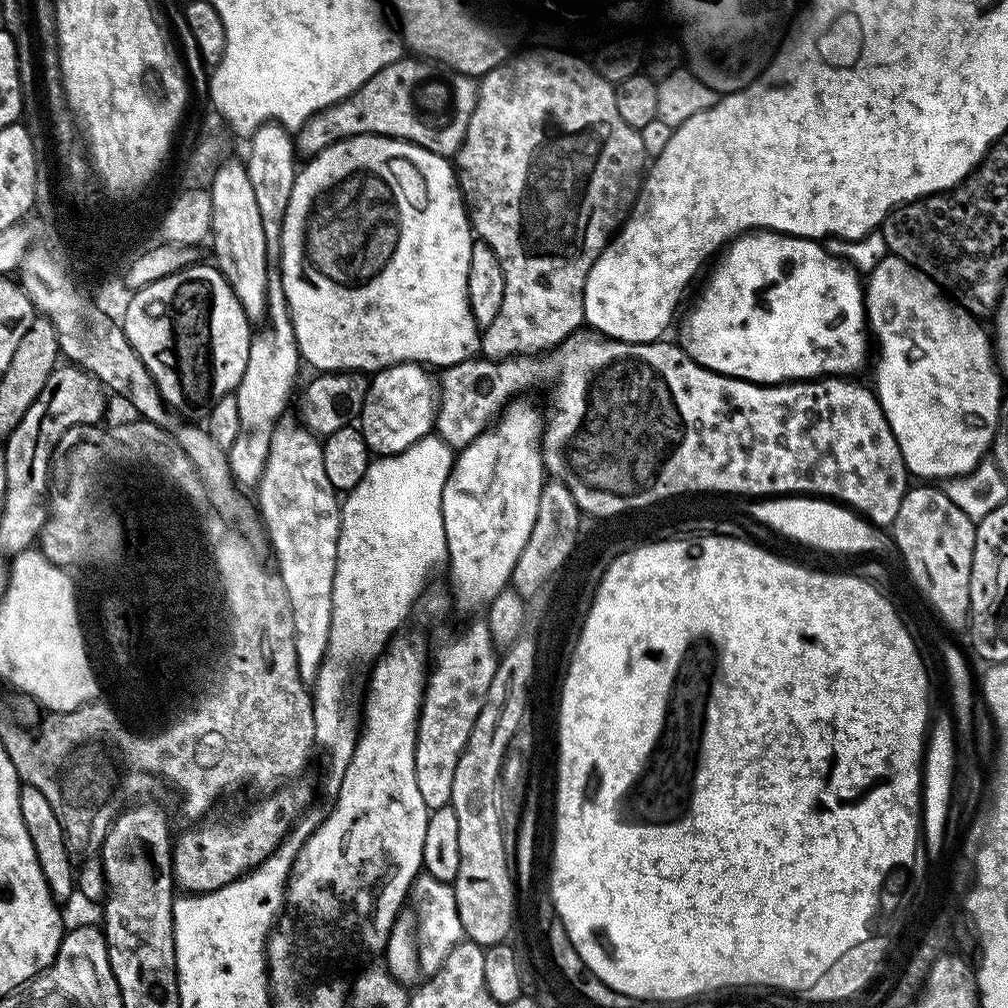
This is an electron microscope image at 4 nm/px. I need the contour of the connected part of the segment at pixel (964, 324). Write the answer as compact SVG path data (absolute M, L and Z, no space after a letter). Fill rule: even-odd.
M887 255L874 267L872 272L867 273L866 287L864 289L864 310L866 313L866 327L871 339L876 344L876 384L874 391L876 401L882 406L882 414L886 414L886 422L890 422L890 430L898 442L898 450L902 450L904 465L908 467L913 477L921 476L924 482L943 482L953 480L955 476L966 476L975 471L980 461L989 455L992 440L996 437L996 428L1000 425L1000 405L1005 399L1004 388L1000 385L1002 373L998 367L998 357L994 351L994 340L983 328L981 321L957 304L951 296L945 294L940 285L935 284L930 277L922 274L910 262L894 255Z

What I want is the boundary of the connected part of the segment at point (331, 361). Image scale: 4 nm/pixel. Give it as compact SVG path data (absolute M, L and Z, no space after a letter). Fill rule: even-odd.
M356 136L336 141L311 157L306 164L308 165L305 168L303 165L297 171L294 186L290 190L286 218L281 223L279 260L282 289L285 290L288 313L294 326L301 361L307 367L309 364L310 367L316 368L312 370L317 373L375 374L381 368L389 368L395 364L423 364L443 370L463 360L473 359L480 351L480 332L468 301L468 275L474 233L472 225L468 223L468 209L464 207L464 197L460 195L453 165L437 152L431 152L411 139L384 136Z

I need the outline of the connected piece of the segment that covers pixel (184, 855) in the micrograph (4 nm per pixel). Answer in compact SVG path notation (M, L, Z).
M298 780L263 796L266 797L256 801L244 814L230 822L194 826L194 829L175 839L173 881L181 891L188 894L213 892L245 872L253 871L277 848L300 816L309 809L312 792L308 785Z

